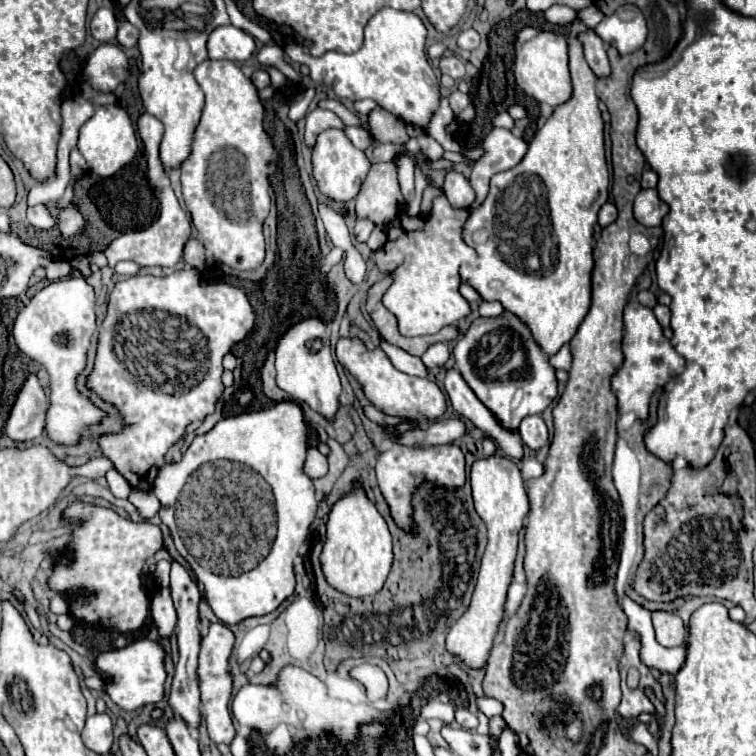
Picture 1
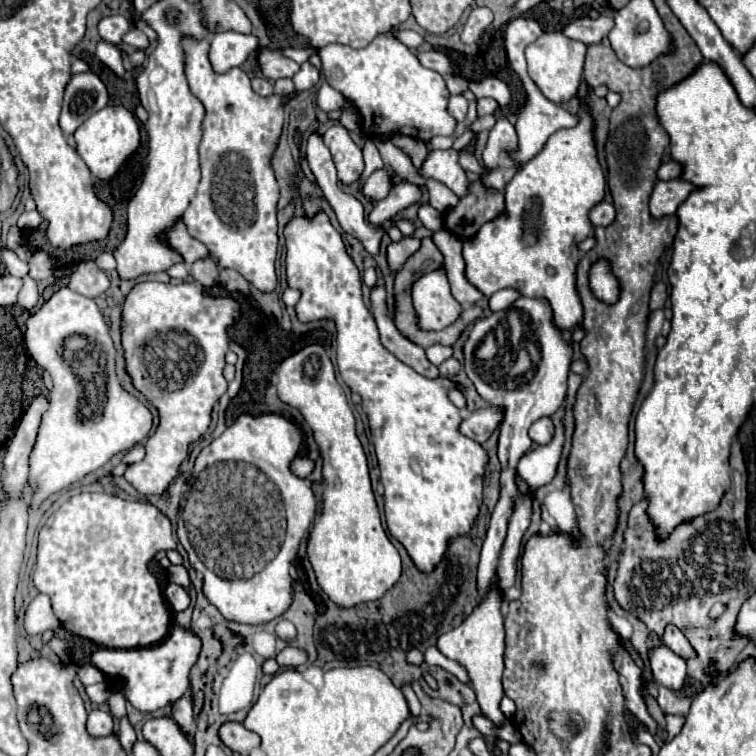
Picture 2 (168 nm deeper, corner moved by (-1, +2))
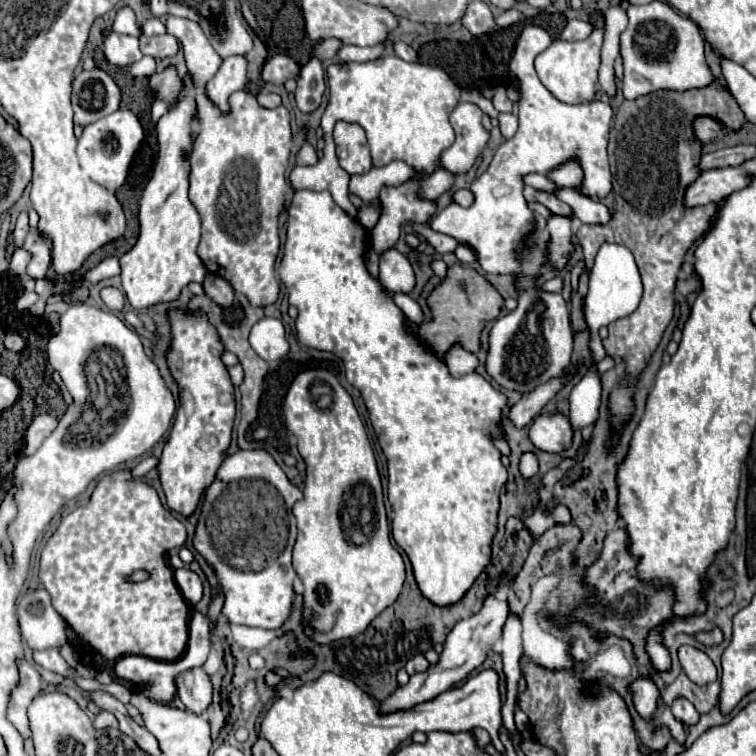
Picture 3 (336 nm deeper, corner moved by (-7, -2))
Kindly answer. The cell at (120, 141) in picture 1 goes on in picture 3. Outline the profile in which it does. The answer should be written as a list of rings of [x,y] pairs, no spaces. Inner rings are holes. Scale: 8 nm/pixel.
[[[119,109],[91,125],[87,125],[83,129],[83,135],[79,139],[79,147],[77,147],[77,157],[79,163],[83,167],[83,171],[99,185],[103,185],[105,189],[109,189],[111,193],[115,193],[127,177],[129,171],[129,163],[137,151],[137,147],[143,141],[143,127],[139,123],[139,119],[135,117],[133,111],[129,109]]]

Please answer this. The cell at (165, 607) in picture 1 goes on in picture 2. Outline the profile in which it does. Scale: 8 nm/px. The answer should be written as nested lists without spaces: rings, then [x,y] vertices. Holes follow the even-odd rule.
[[[169,583],[169,585],[167,585],[165,597],[167,597],[167,601],[169,601],[169,605],[173,607],[175,613],[185,611],[185,609],[189,607],[189,603],[191,603],[191,597],[189,597],[187,589],[181,587],[181,585],[177,585],[177,583]]]

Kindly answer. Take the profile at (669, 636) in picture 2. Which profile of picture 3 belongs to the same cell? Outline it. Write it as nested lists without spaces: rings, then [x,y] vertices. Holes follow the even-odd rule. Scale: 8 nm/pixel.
[[[691,645],[679,647],[679,661],[687,677],[697,685],[707,685],[717,679],[717,669],[713,661],[697,647]]]

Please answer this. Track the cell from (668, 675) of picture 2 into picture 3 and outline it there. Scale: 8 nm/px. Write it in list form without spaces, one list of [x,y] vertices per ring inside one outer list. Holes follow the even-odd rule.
[[[677,697],[677,699],[673,701],[671,709],[673,709],[673,715],[675,715],[679,721],[683,721],[685,725],[691,725],[691,723],[697,723],[697,721],[699,721],[697,709],[695,709],[693,703],[691,703],[689,699],[685,699],[685,697]]]

